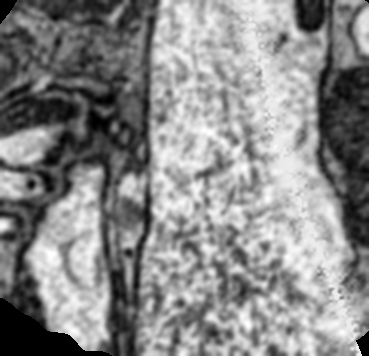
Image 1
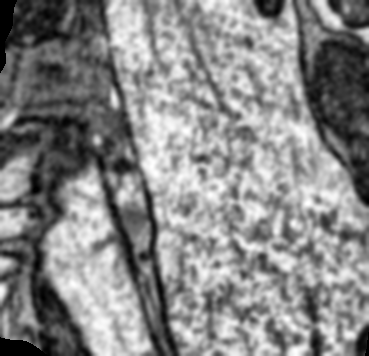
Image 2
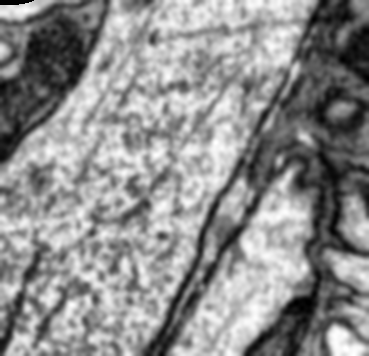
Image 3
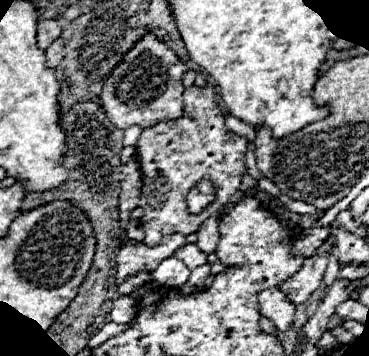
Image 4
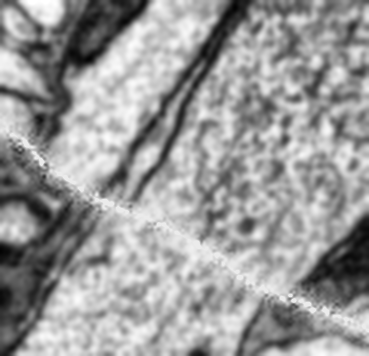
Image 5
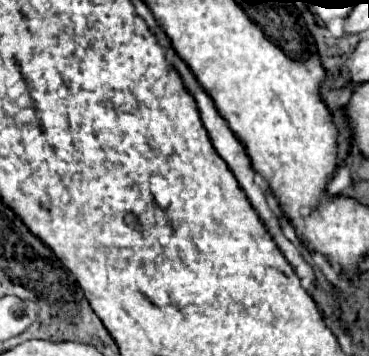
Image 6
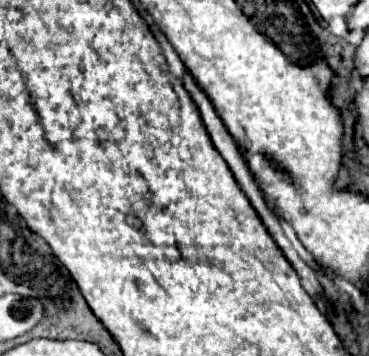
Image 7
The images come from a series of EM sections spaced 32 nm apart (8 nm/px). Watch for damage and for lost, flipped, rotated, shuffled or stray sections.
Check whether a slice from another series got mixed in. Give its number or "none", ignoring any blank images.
4

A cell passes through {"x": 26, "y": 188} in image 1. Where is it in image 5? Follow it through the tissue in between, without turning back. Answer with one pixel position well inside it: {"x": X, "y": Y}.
{"x": 3, "y": 66}

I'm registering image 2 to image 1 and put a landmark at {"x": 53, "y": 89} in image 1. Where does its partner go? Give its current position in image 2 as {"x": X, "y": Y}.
{"x": 28, "y": 117}

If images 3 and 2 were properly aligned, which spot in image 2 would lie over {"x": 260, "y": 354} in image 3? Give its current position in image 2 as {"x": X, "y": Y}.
{"x": 68, "y": 331}

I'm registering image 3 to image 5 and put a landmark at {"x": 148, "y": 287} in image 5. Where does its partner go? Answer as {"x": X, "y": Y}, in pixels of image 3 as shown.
{"x": 201, "y": 62}

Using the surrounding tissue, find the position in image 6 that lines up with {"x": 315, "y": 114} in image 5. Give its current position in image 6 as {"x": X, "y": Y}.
{"x": 63, "y": 108}

